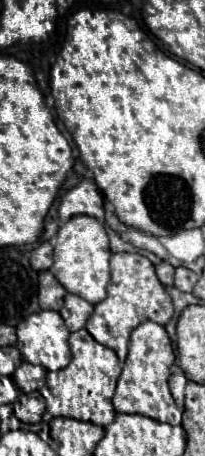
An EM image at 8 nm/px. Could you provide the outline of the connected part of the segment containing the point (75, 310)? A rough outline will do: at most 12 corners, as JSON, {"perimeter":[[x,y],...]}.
{"perimeter":[[65,296],[61,316],[71,332],[81,330],[93,304]]}

